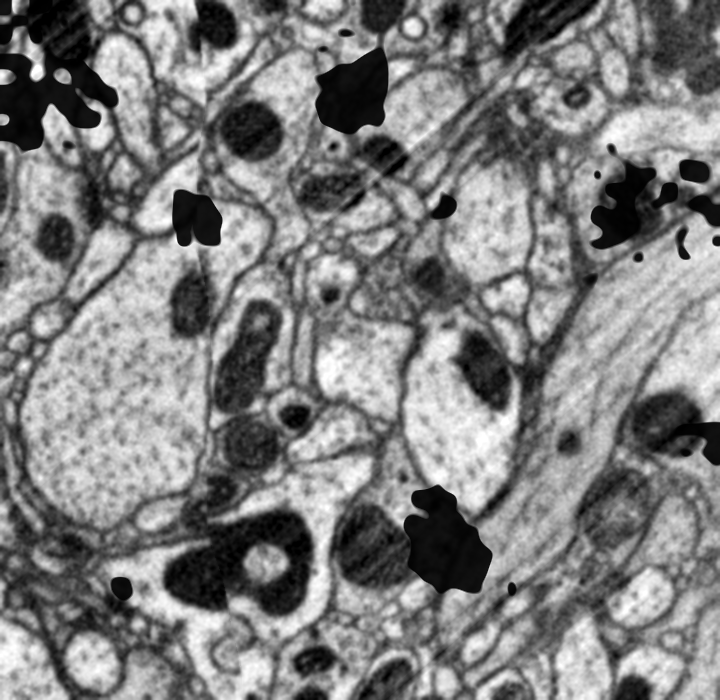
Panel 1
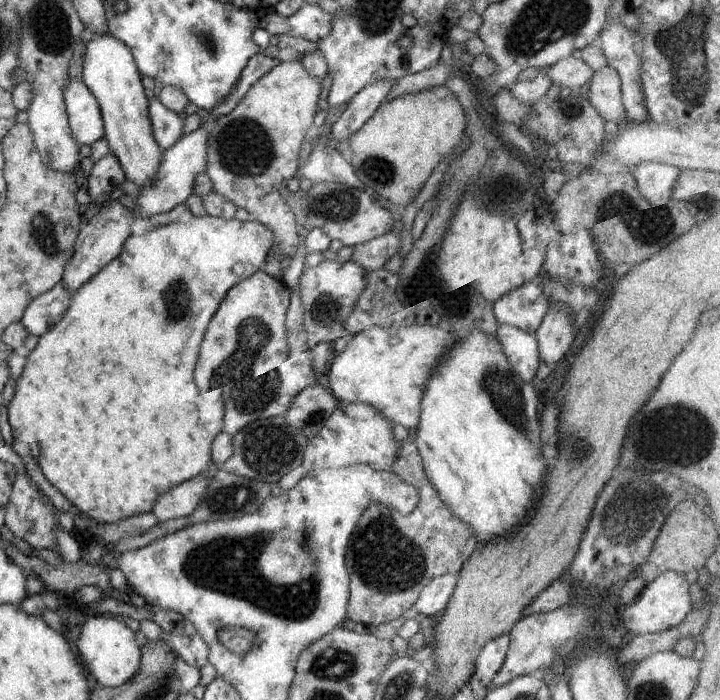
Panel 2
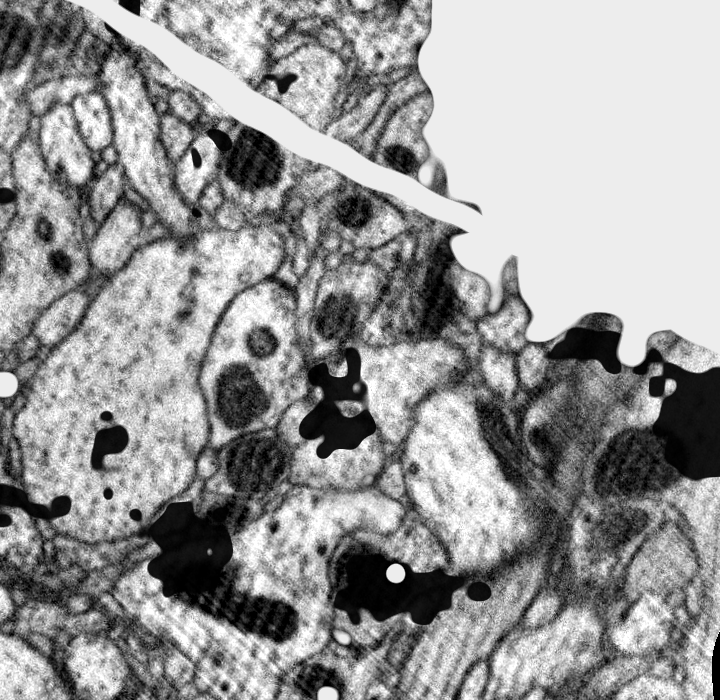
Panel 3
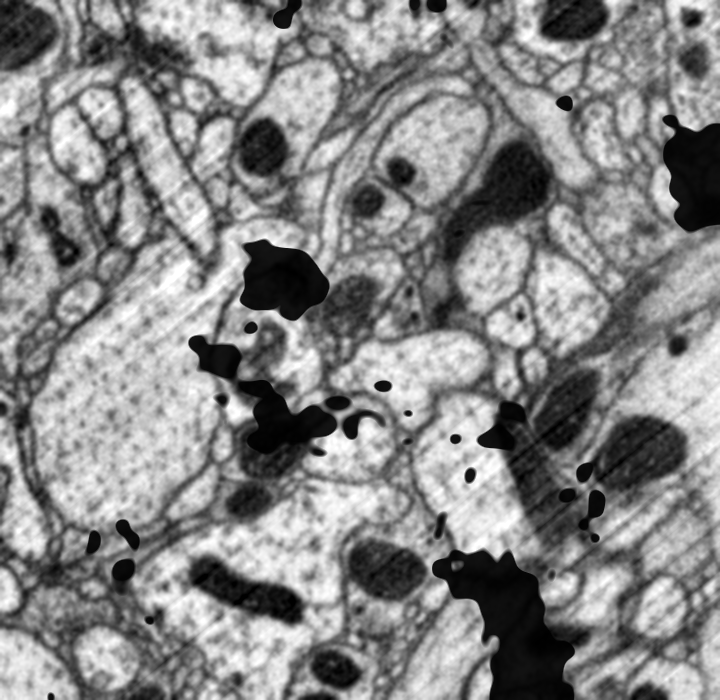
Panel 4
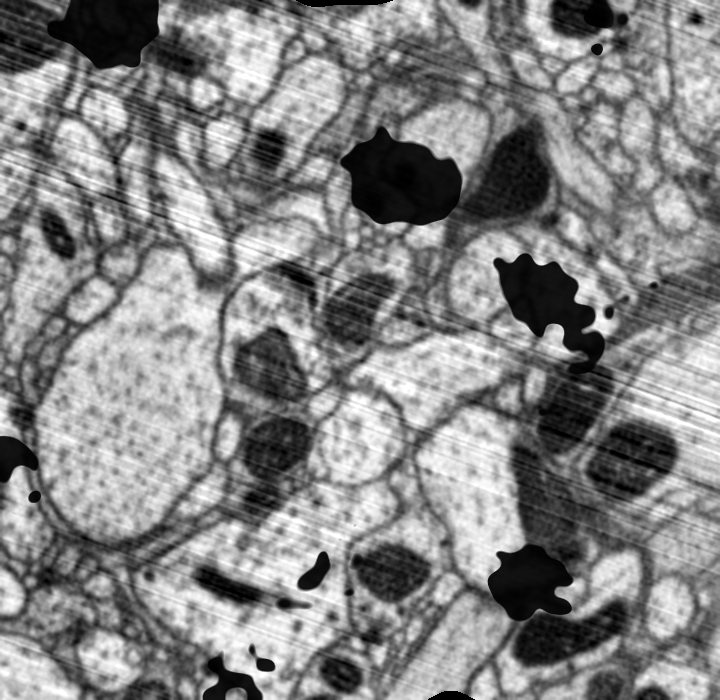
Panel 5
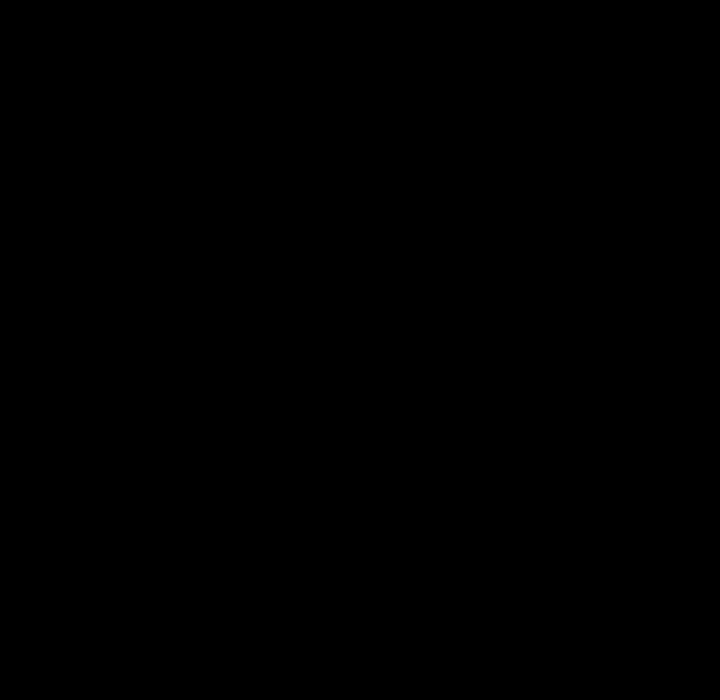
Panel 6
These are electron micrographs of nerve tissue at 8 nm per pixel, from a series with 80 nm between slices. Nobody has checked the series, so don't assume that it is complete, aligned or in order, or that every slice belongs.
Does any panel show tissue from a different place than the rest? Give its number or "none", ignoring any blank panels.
none

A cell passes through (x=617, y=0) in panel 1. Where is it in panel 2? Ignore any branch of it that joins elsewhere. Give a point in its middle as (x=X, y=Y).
(x=615, y=41)

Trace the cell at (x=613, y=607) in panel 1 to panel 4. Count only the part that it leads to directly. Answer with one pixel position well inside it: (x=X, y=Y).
(x=663, y=606)

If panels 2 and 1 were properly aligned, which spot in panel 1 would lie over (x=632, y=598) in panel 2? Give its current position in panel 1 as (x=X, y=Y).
(x=619, y=592)

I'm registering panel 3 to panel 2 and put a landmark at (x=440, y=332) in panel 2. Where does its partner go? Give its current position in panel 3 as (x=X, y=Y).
(x=422, y=347)

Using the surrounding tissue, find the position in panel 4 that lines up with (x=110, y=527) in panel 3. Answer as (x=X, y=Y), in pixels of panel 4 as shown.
(x=118, y=513)

